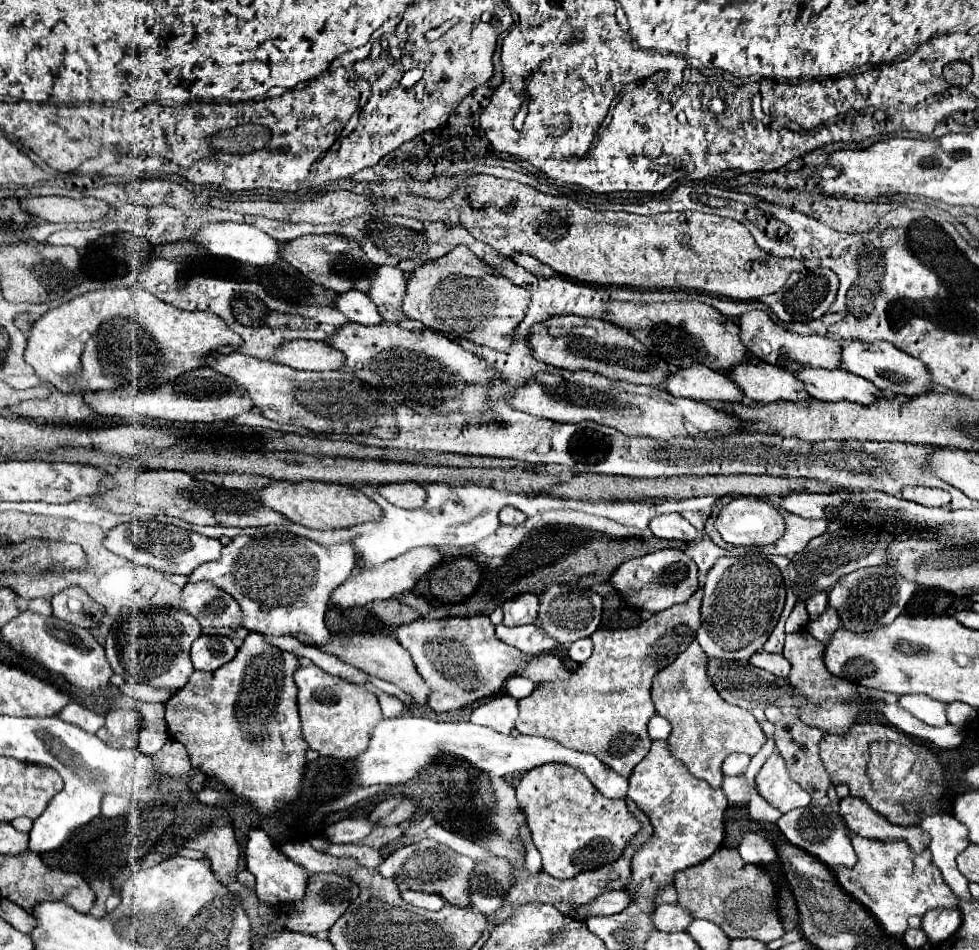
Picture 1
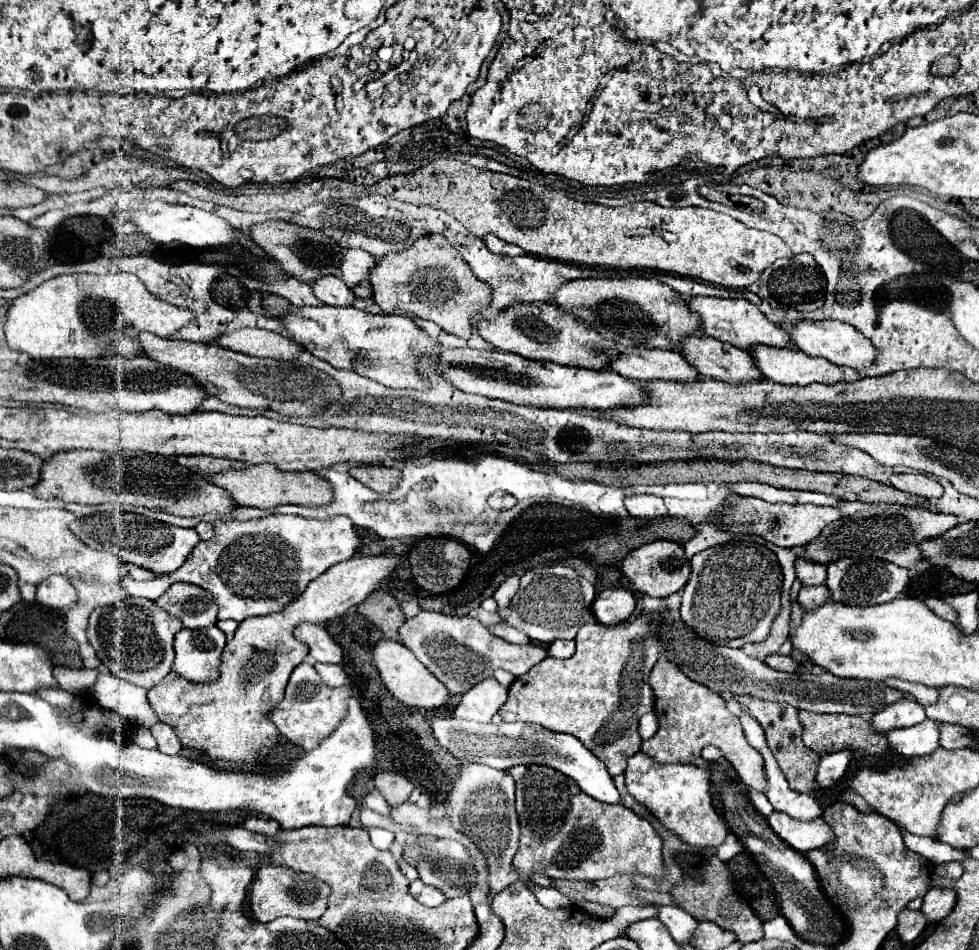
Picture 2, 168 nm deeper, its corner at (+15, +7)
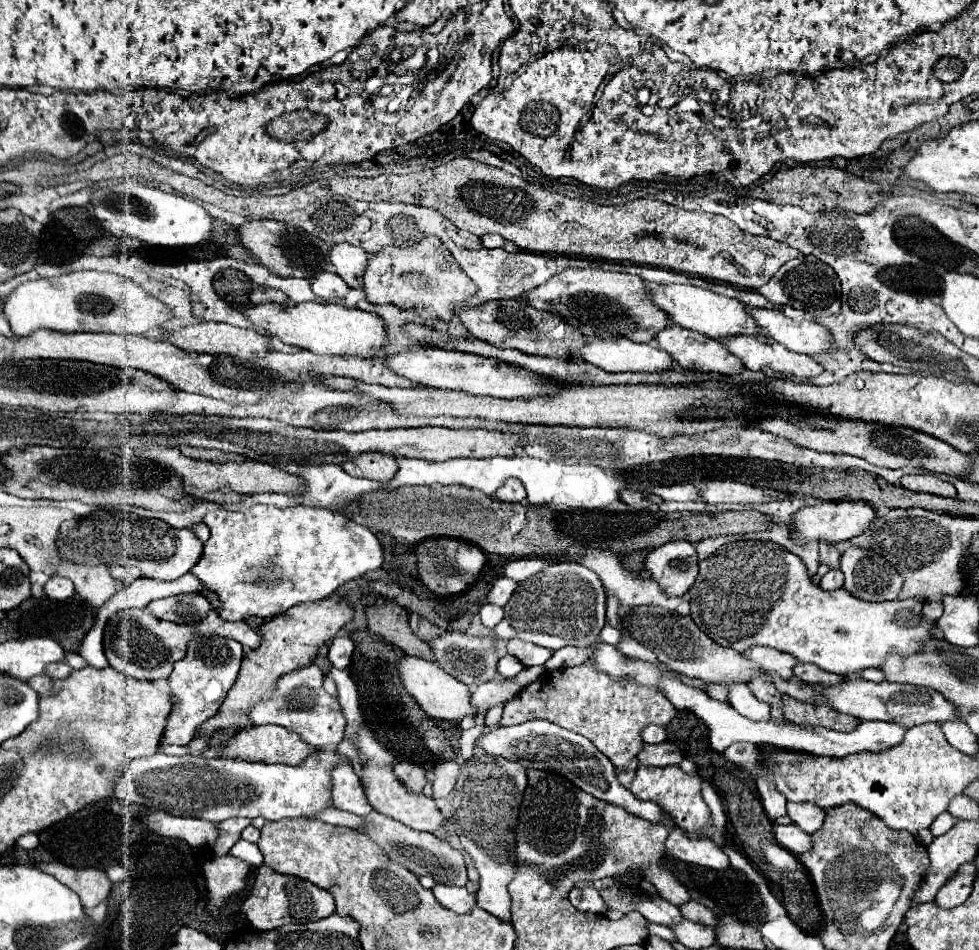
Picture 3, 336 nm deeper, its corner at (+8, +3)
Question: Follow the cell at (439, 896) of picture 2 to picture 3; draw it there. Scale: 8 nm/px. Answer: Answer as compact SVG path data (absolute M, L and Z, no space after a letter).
M435 884L431 888L435 900L439 900L439 904L443 904L443 908L453 910L457 914L465 914L469 908L475 906L475 898L459 886L445 886L445 884Z

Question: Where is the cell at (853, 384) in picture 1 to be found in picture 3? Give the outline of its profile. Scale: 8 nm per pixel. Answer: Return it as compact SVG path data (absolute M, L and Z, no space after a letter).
M757 334L757 336L729 336L723 340L729 352L739 356L747 370L763 372L767 378L815 378L821 374L821 364L815 362L807 354L795 354L783 348L783 344L771 340L769 336Z

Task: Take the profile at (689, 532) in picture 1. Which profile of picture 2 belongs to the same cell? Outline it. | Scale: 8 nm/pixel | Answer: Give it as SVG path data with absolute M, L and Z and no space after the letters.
M642 494L642 496L628 496L624 500L626 510L636 516L636 518L656 518L656 516L666 516L668 510L662 502L662 498L658 496L650 496L650 494Z

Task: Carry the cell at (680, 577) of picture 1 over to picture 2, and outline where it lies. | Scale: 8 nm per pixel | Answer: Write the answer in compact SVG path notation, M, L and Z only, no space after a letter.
M656 540L656 542L644 544L644 546L636 548L634 552L630 552L622 562L622 572L634 584L636 592L642 592L642 594L648 594L654 598L664 598L664 596L670 596L670 594L678 592L680 588L684 588L684 584L688 582L690 562L678 542Z

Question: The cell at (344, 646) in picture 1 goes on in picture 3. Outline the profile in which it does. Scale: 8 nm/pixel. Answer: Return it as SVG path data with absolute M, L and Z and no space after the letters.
M403 656L397 664L397 672L399 672L399 678L403 682L403 686L407 688L409 696L415 698L415 702L419 704L419 708L431 716L431 718L437 718L437 720L461 720L465 714L469 714L473 708L469 704L469 688L461 682L457 682L453 676L445 674L435 662L431 660L423 660L423 658L417 658L417 656Z

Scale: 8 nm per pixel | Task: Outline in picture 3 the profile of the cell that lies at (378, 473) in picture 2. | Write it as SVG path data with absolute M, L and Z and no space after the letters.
M367 452L367 454L359 454L353 460L345 462L343 470L347 474L351 474L351 476L387 482L387 480L391 480L395 476L399 466L397 466L393 456L383 456L383 454L377 454L377 452Z

